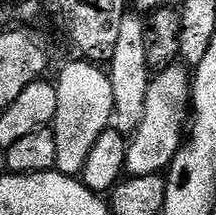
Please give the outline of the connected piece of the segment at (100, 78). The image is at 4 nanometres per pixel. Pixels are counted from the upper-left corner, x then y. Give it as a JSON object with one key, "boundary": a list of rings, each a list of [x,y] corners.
{"boundary":[[[76,60],[67,64],[55,79],[56,111],[51,126],[55,135],[54,168],[65,176],[80,174],[99,135],[110,128],[114,111],[114,92],[108,72],[94,62]]]}

